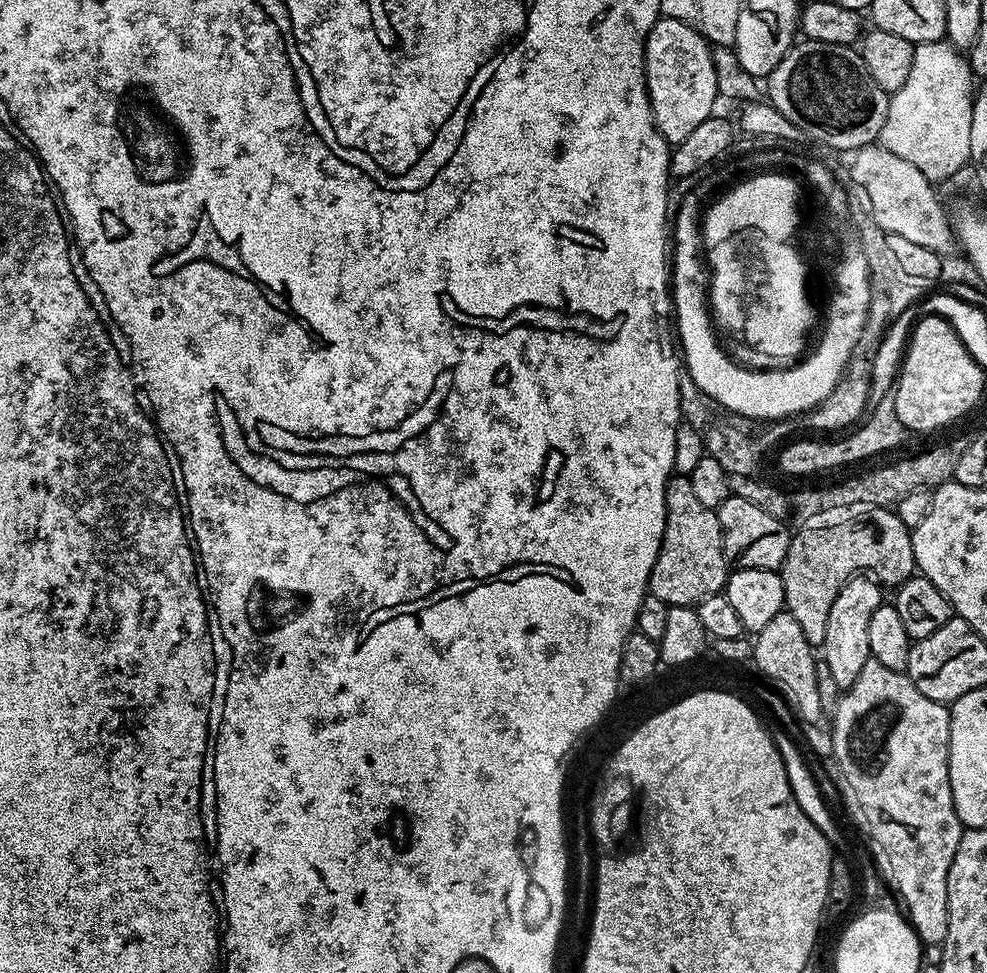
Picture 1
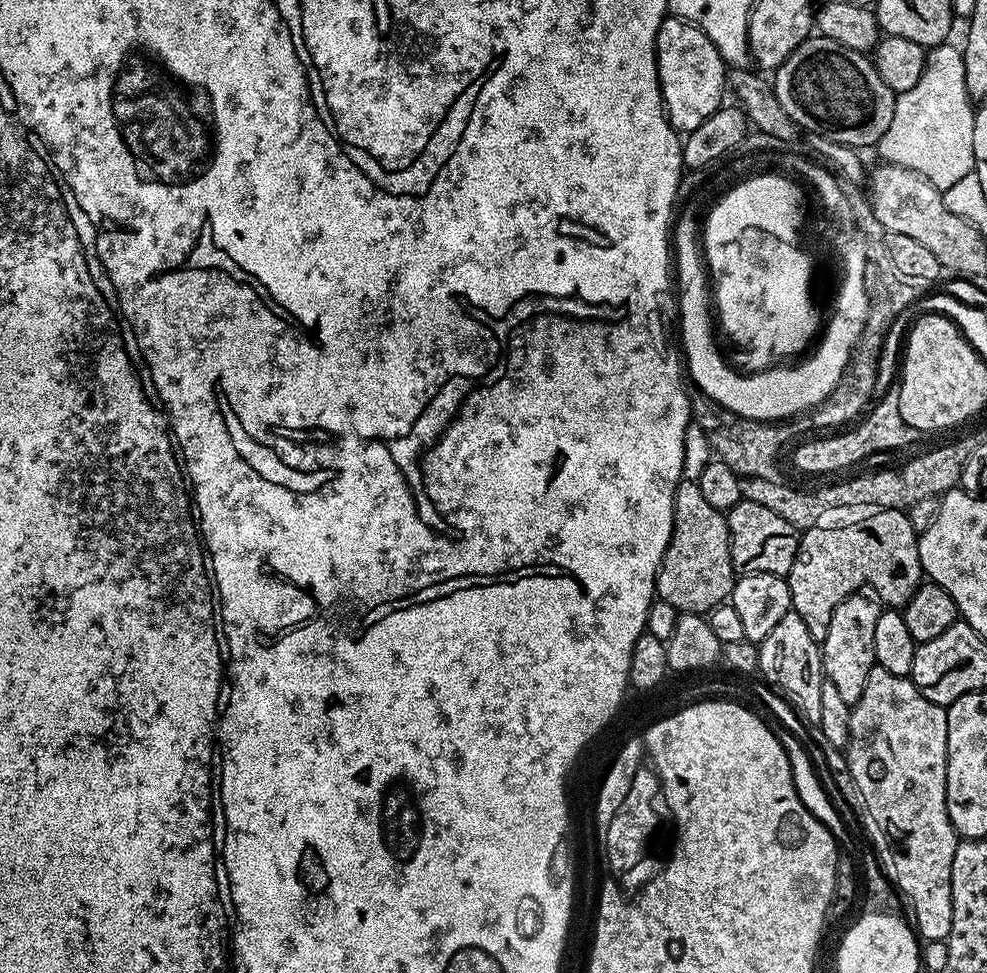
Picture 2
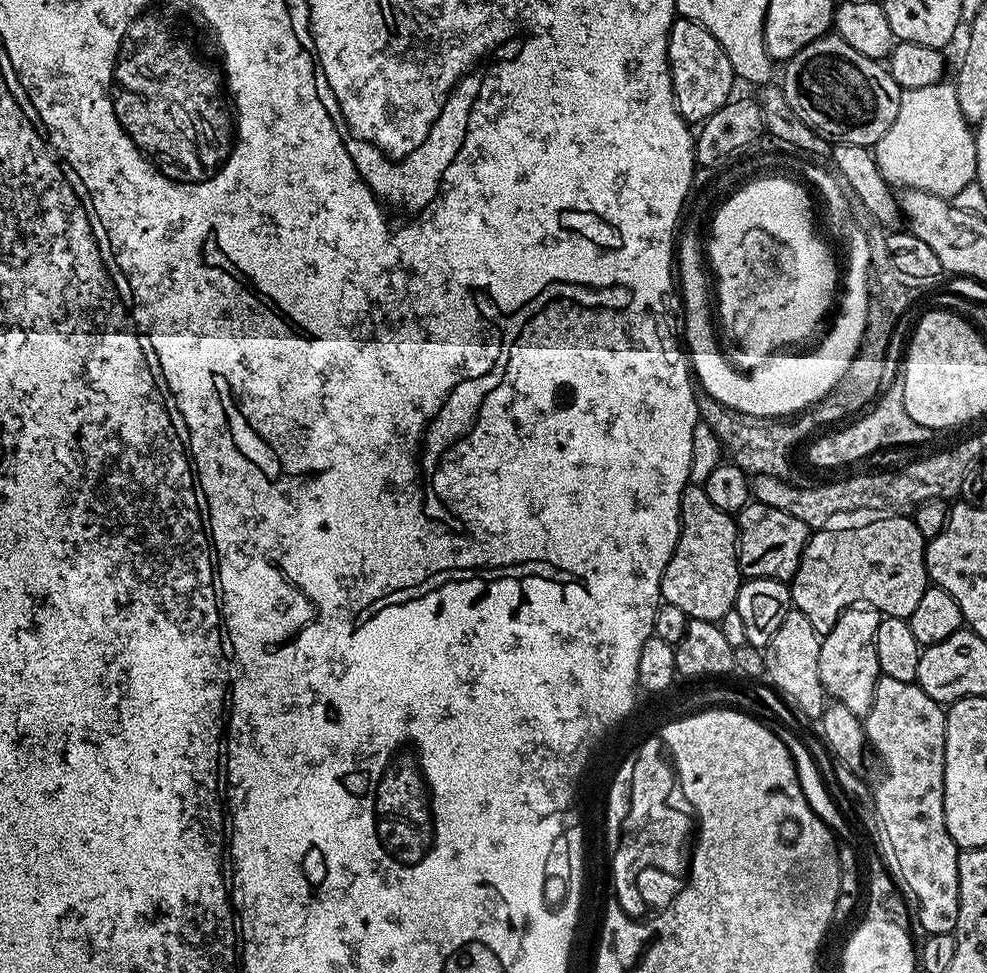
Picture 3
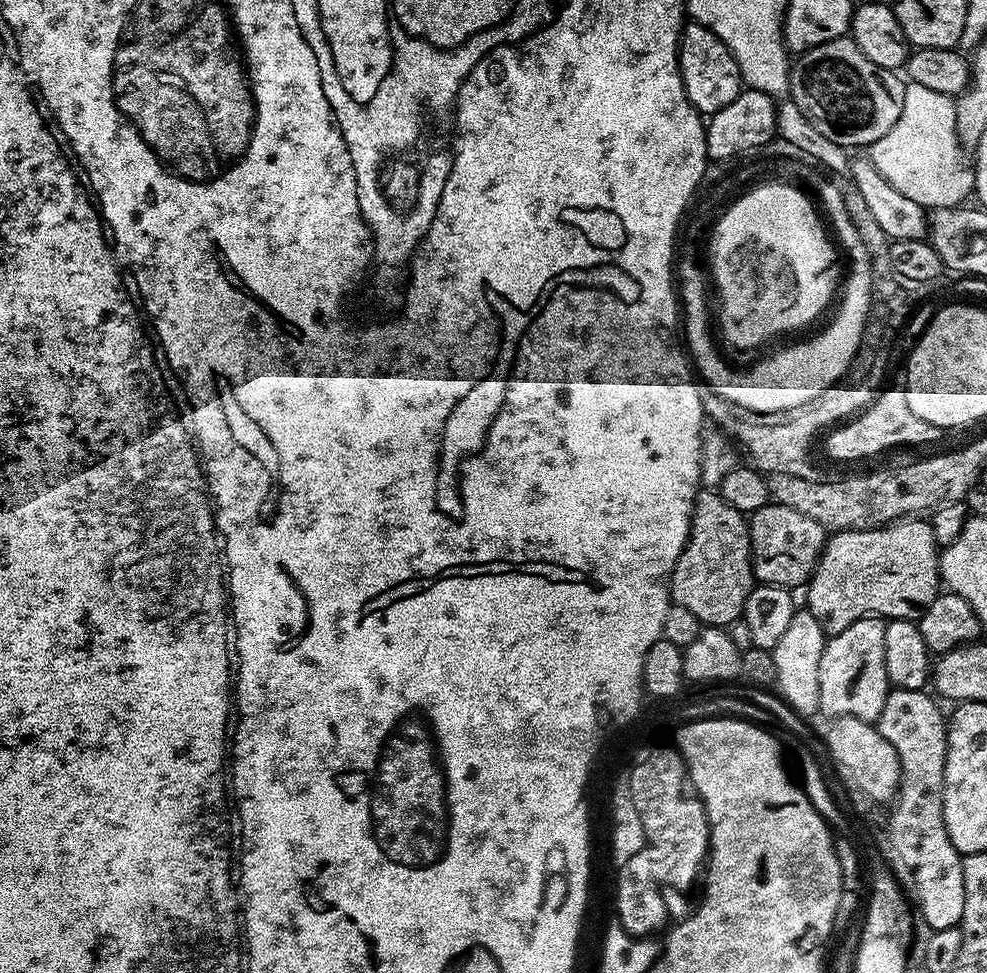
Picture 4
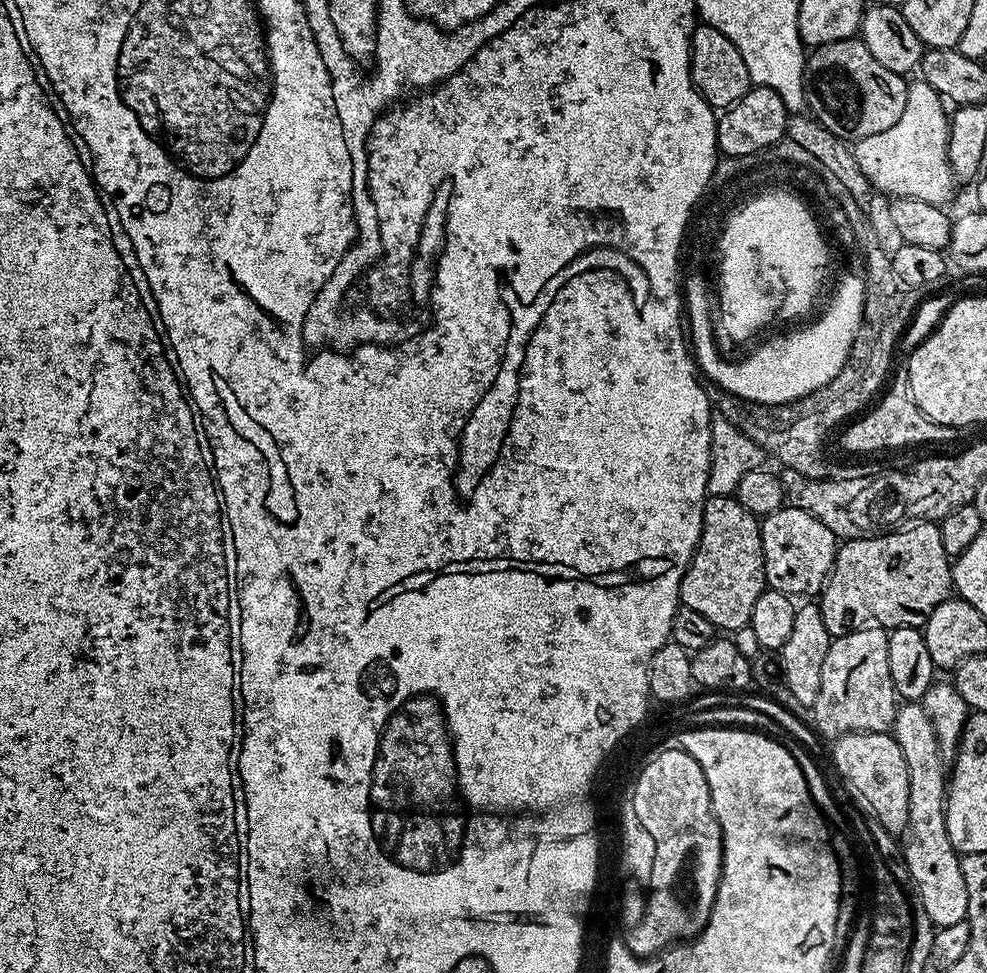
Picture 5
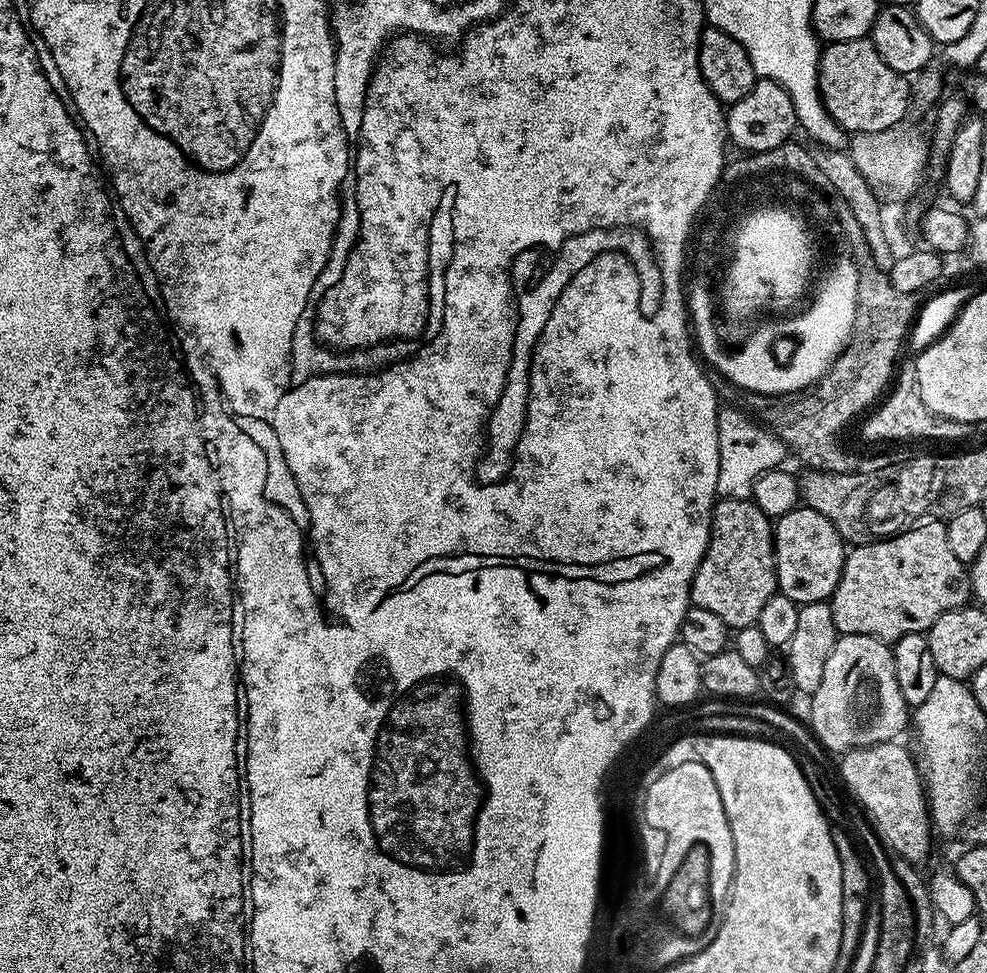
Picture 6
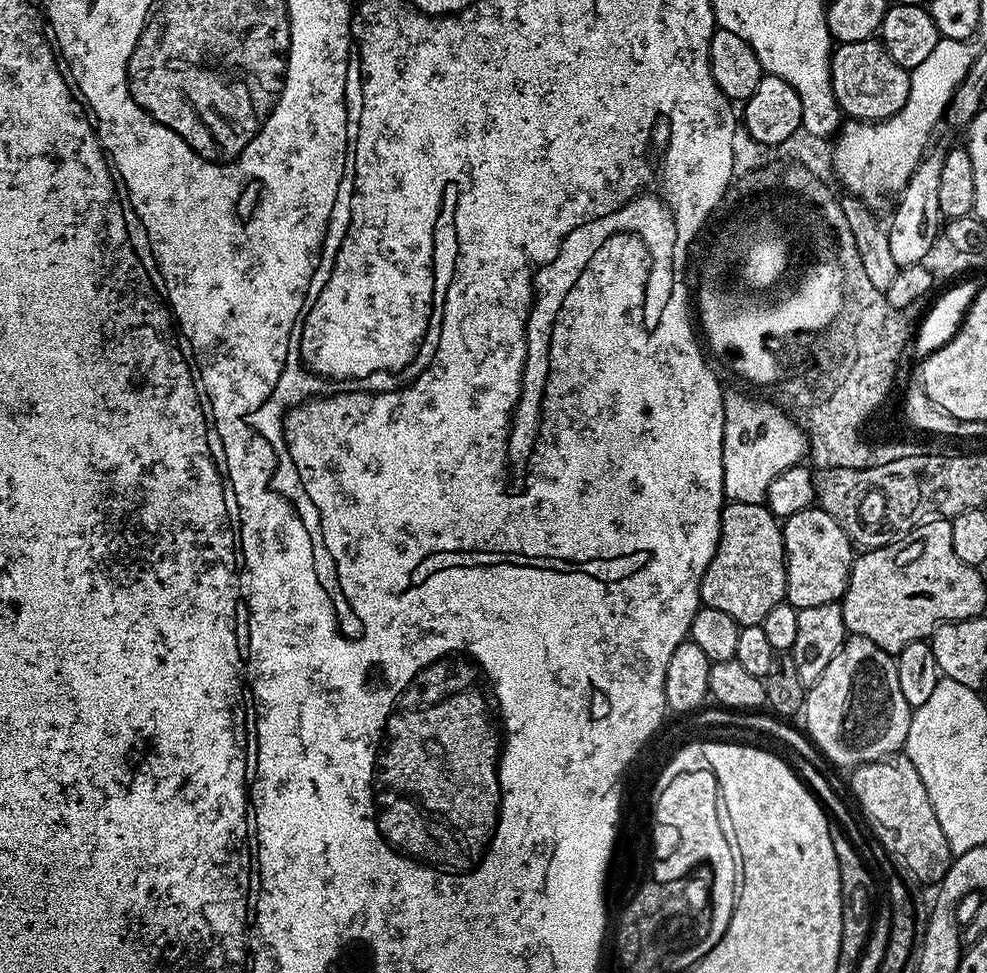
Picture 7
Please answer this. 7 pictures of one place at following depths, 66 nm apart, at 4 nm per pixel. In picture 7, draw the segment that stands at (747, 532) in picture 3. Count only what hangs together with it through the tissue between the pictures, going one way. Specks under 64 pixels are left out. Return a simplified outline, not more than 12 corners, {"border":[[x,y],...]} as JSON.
{"border":[[819,506],[783,521],[787,603],[843,600],[854,545]]}

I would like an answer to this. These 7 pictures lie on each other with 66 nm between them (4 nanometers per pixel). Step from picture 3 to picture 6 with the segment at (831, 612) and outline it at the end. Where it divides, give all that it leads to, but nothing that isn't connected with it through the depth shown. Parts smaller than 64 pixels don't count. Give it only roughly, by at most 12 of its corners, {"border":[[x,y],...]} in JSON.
{"border":[[947,523],[845,555],[840,636],[895,642],[970,600]]}

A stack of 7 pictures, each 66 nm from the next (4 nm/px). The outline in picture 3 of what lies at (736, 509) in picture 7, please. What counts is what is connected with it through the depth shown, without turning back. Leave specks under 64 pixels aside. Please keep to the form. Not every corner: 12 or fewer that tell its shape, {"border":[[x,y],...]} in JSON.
{"border":[[701,485],[680,495],[663,603],[693,620],[735,609],[733,513]]}

